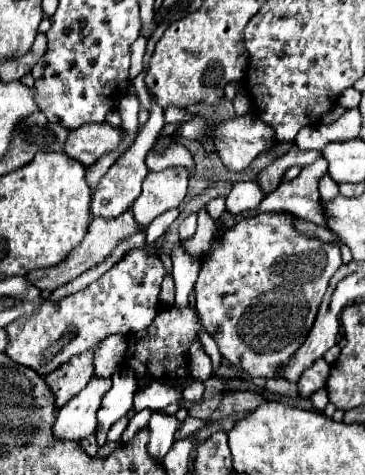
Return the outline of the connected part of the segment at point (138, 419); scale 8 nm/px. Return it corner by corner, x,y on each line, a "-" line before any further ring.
144,408
144,410
136,412
136,414
130,418
128,428
124,430
124,436
122,436
120,444
122,444
122,442
128,442
128,440
132,438
132,434
136,434
140,428
144,428
144,426
148,424
148,420
150,420
150,414
152,414
152,410
150,410
150,408

